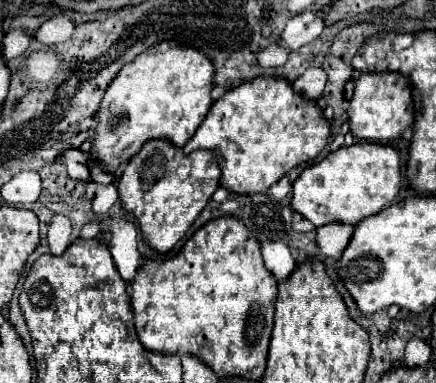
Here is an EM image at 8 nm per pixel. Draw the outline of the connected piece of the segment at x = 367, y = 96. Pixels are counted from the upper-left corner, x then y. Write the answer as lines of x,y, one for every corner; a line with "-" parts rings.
364,72
356,80
354,96
348,108
350,132
360,140
388,142
398,138
414,122
412,84
400,72

